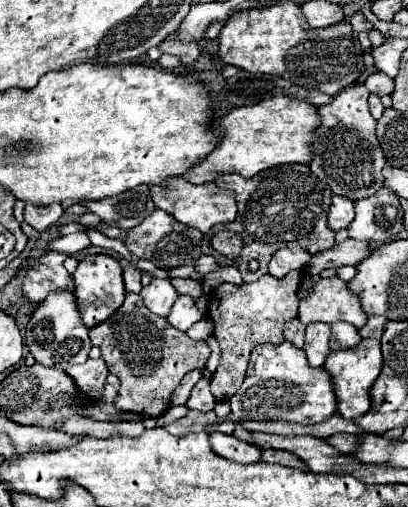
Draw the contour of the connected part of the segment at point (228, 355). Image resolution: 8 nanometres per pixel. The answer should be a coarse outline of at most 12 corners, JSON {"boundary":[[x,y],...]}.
{"boundary":[[303,272],[221,284],[207,314],[221,348],[211,378],[225,402],[255,346],[283,342]]}

